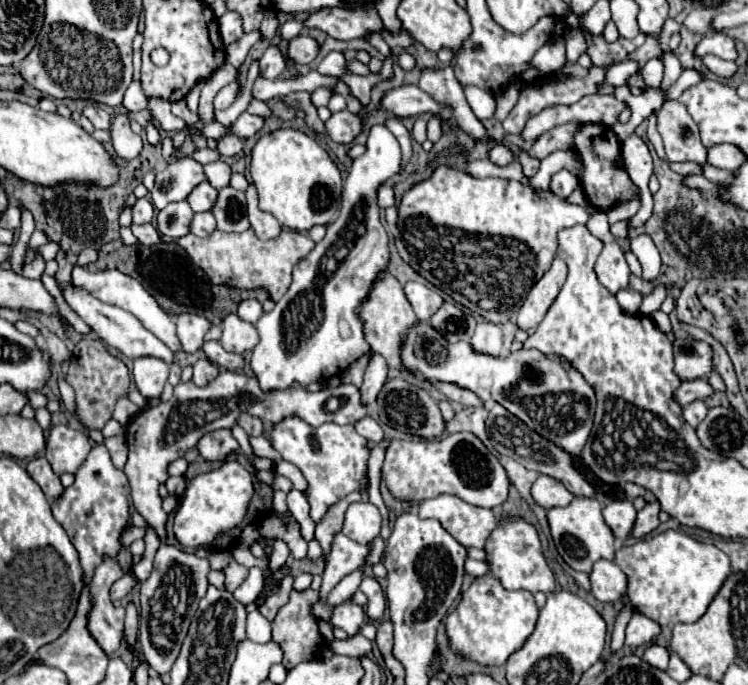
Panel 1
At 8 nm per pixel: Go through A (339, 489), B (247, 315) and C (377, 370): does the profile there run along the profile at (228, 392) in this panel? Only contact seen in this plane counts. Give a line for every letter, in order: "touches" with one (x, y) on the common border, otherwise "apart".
A: touches (311, 424)
B: apart
C: touches (362, 398)

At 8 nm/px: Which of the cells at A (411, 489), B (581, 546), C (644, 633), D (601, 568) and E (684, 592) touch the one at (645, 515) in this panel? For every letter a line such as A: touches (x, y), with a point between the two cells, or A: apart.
A: apart
B: apart
C: apart
D: apart
E: touches (647, 536)

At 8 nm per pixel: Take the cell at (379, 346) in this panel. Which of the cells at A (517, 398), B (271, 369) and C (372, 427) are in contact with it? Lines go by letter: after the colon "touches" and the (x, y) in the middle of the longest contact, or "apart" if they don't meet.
A: touches (400, 345)
B: touches (358, 307)
C: apart

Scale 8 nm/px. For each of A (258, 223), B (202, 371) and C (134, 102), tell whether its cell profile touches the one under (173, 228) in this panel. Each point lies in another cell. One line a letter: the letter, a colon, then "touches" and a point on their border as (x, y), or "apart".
A: apart
B: apart
C: apart

